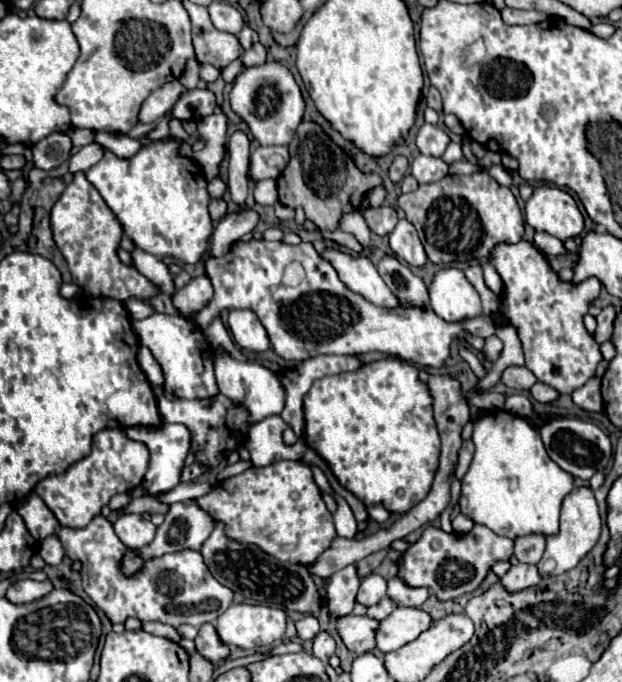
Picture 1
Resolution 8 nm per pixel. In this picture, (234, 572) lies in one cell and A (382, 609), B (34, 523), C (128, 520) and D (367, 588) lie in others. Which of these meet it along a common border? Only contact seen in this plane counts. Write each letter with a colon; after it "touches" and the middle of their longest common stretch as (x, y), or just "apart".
A: apart
B: touches (213, 575)
C: apart
D: apart

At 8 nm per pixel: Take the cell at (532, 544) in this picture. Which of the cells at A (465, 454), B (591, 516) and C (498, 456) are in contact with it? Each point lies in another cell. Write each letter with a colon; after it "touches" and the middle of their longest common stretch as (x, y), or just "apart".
A: apart
B: touches (543, 550)
C: touches (530, 534)

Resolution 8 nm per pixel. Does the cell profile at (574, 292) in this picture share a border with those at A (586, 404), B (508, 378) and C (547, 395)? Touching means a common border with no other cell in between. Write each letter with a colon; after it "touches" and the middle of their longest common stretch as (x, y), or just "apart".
A: touches (583, 384)
B: touches (531, 371)
C: touches (549, 385)

